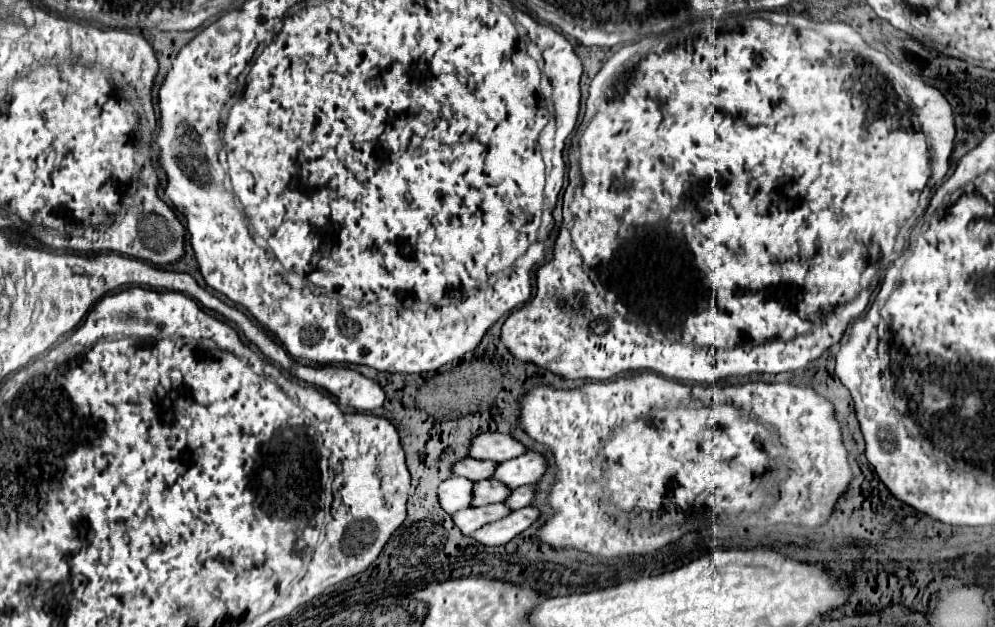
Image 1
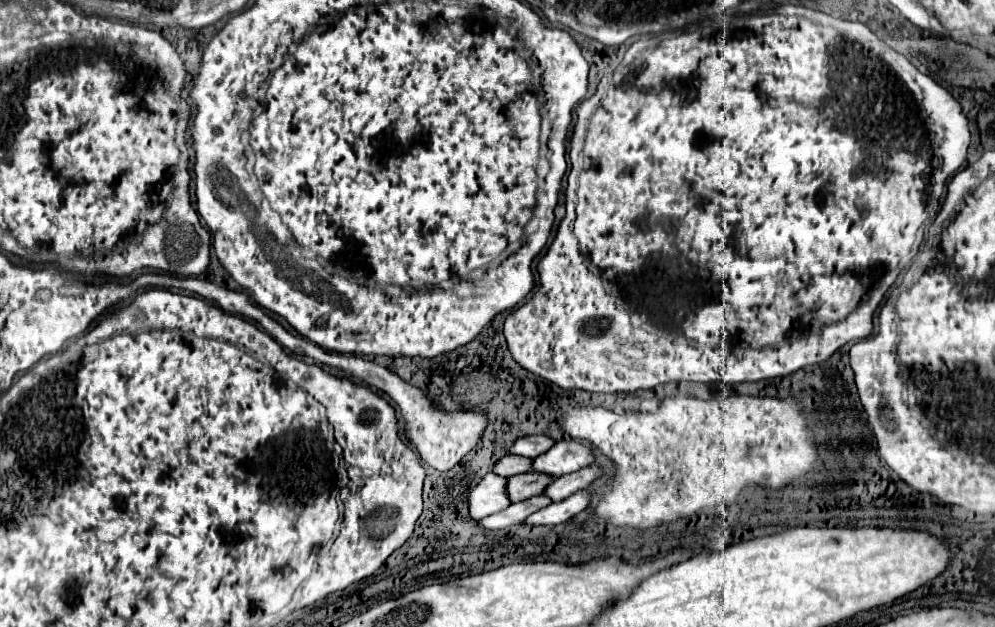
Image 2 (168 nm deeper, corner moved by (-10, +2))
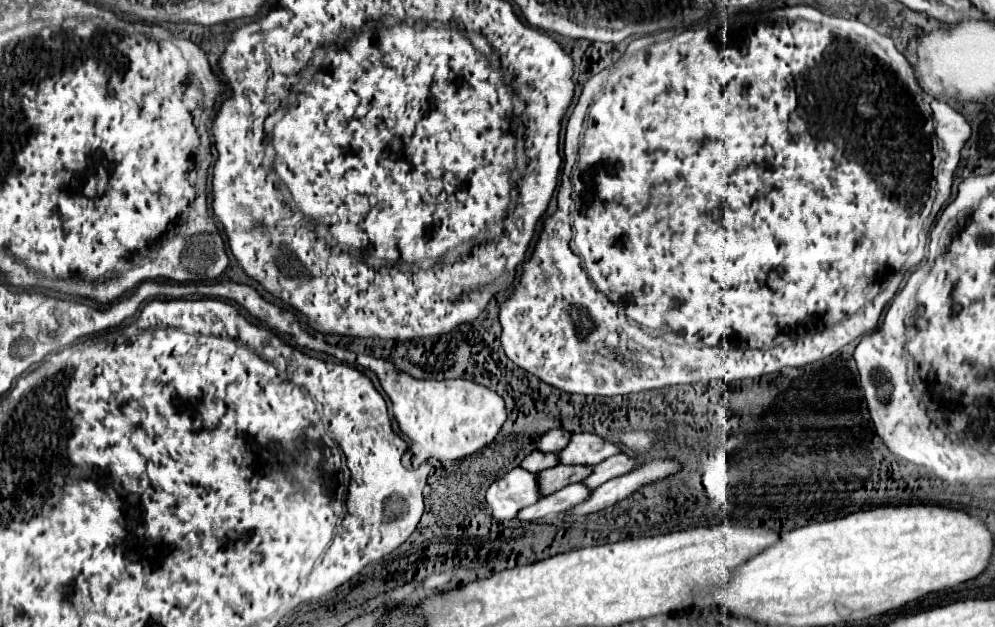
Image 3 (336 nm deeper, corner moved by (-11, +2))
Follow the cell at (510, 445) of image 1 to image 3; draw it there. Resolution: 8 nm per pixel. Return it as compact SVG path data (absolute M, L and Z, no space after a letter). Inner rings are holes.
M554 428L554 430L546 432L546 434L540 438L538 450L542 450L542 452L560 452L560 450L564 450L564 448L568 446L570 436L572 436L572 432L562 430L562 428Z

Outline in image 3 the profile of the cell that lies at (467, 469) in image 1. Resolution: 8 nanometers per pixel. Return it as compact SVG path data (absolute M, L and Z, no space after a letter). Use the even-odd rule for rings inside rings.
M536 450L536 452L532 452L532 454L528 454L528 456L524 458L522 468L532 470L532 472L542 472L542 470L552 468L552 466L558 466L558 464L560 464L558 454L548 454L548 452Z

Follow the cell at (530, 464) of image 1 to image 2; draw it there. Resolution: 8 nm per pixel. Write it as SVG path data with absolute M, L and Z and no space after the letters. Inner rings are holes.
M561 440L555 442L551 450L545 454L539 454L533 464L531 472L537 474L547 474L551 478L559 478L563 474L581 470L593 462L593 454L587 446L575 442L575 440Z

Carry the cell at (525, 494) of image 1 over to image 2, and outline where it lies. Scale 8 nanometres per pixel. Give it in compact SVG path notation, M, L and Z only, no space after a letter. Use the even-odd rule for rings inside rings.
M587 466L587 468L581 468L577 472L571 472L571 474L565 474L561 478L555 478L547 488L545 488L545 496L553 502L559 502L559 500L565 500L567 496L587 488L597 476L601 474L601 470L597 466Z

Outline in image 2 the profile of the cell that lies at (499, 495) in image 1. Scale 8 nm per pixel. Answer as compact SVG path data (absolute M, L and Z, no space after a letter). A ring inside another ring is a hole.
M535 472L515 474L507 478L507 496L511 502L521 502L531 496L539 496L545 490L547 482L551 482L551 478L545 478Z

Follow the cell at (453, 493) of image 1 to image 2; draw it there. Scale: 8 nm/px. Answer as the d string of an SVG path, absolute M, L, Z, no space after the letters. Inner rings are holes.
M489 472L479 480L477 486L469 488L467 504L469 504L471 518L479 520L507 508L511 502L505 494L505 484L507 484L505 478Z

